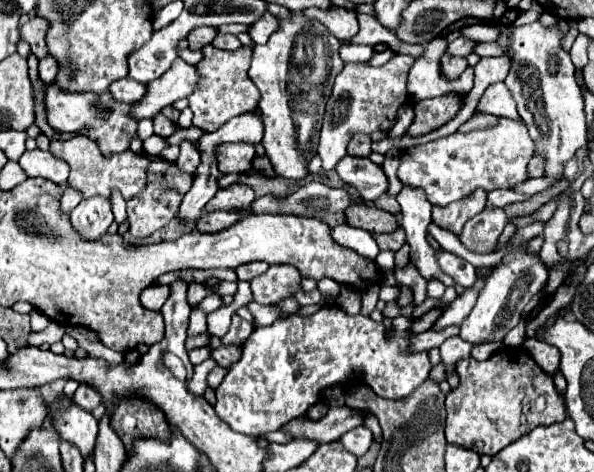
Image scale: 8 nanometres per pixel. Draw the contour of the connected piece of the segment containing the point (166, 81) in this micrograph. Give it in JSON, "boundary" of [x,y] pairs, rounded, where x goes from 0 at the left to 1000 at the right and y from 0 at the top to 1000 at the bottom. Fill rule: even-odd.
{"boundary":[[[298,123],[298,131],[291,131],[291,140],[271,165],[264,165],[264,174],[247,178],[244,203],[221,220],[217,250],[224,258],[258,250],[278,225],[288,225],[291,216],[318,203],[325,195],[328,174],[332,174],[328,140]]]}

